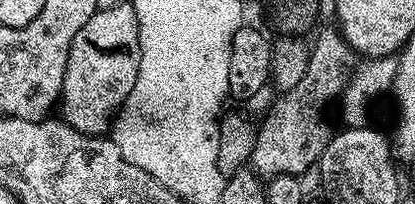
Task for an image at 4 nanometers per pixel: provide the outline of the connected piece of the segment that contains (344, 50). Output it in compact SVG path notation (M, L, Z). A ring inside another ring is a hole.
M326 27L312 39L310 60L304 78L287 91L281 92L270 107L263 123L257 124L256 145L249 161L251 170L263 177L296 175L317 164L332 134L330 123L322 110L341 96L356 66L356 53L348 45L341 30Z

